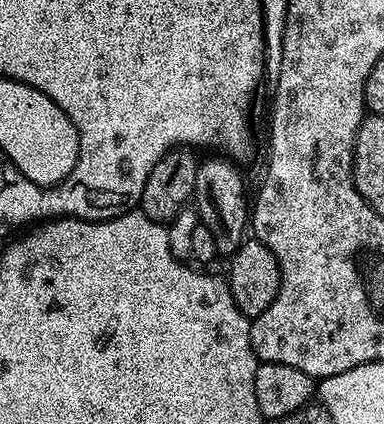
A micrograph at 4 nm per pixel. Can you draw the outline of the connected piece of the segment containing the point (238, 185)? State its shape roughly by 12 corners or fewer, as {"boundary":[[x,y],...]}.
{"boundary":[[230,158],[196,169],[193,207],[231,255],[249,223],[245,185]]}

